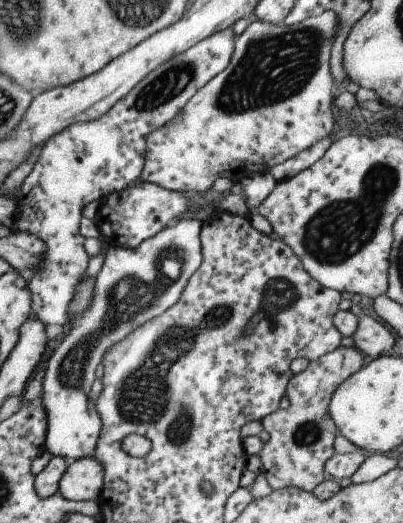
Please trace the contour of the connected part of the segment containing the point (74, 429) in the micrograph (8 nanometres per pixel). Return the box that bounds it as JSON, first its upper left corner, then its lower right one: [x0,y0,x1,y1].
[41,215,203,460]

